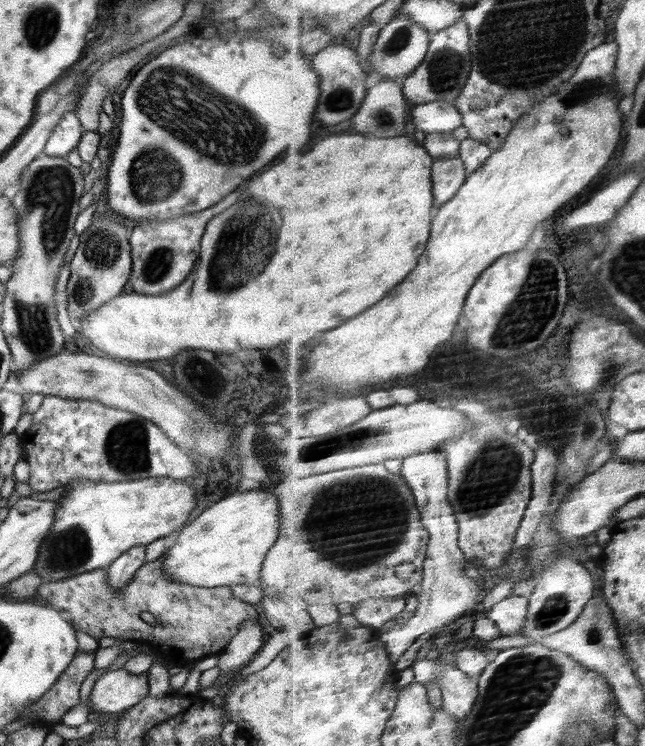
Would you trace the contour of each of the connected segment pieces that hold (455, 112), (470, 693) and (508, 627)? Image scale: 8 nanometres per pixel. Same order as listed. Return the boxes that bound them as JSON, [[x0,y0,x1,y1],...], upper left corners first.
[[412,101,464,134],[413,656,481,721],[488,596,531,635]]

